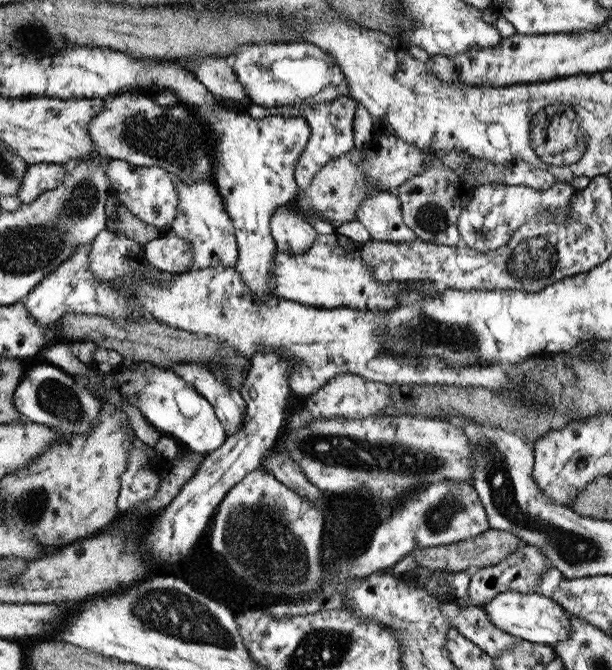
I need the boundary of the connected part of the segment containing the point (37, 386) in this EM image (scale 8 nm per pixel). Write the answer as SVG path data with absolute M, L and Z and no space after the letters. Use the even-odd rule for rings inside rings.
M39 362L29 364L26 374L13 394L14 408L21 416L32 422L54 427L65 432L68 437L89 433L97 421L103 404L104 402L101 402L87 388L78 384L63 369Z

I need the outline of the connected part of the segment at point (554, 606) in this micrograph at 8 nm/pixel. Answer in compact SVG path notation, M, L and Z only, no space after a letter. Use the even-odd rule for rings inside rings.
M509 590L481 604L491 623L504 632L536 644L554 645L571 635L571 616L550 597L538 592L514 592Z

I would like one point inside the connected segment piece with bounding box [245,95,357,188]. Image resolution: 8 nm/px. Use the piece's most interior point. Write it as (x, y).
(331, 122)

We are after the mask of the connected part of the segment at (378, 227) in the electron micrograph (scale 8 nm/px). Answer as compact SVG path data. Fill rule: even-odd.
M378 192L372 197L367 197L360 203L355 220L366 227L372 241L379 240L380 242L406 244L417 239L416 234L403 222L402 203L400 203L397 193Z

